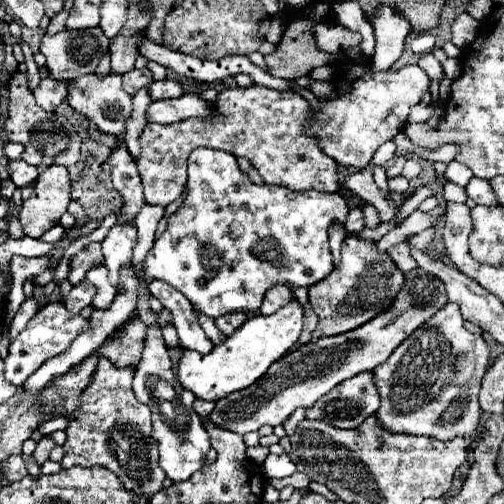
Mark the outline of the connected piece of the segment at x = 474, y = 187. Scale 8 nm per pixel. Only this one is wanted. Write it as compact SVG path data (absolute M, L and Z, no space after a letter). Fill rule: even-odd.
M471 178L471 182L465 186L465 192L467 192L467 196L471 200L475 200L475 204L481 204L481 206L499 206L489 180Z

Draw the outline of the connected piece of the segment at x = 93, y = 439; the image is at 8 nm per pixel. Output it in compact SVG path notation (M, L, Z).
M99 358L99 366L93 374L91 384L83 390L81 394L81 408L75 412L75 416L69 418L69 428L67 428L67 442L63 446L65 456L61 460L63 468L71 468L71 466L83 466L83 468L91 468L91 466L103 466L107 470L111 470L125 486L125 490L131 490L133 494L151 498L153 494L157 494L159 490L163 490L163 480L165 480L165 472L159 466L159 458L157 458L157 444L153 442L153 438L149 438L151 434L151 414L149 408L145 404L141 404L133 390L131 390L131 382L133 382L133 370L129 368L115 368L111 366L111 362L107 358Z

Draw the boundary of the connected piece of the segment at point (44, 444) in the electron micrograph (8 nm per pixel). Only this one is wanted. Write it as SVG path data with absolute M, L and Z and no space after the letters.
M43 436L43 438L39 440L39 444L37 444L37 450L33 452L33 458L35 458L39 464L43 464L43 462L49 458L49 452L51 452L53 446L55 446L53 438L51 438L51 436Z

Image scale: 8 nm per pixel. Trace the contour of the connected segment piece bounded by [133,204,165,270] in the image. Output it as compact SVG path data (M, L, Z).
M145 204L141 208L141 212L135 216L137 242L133 246L133 264L137 266L137 270L141 270L141 260L145 258L147 250L155 242L155 230L157 230L157 224L163 218L163 214L165 214L165 208L157 206L157 204Z

